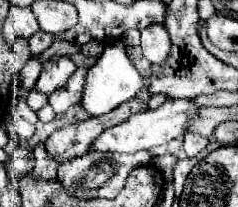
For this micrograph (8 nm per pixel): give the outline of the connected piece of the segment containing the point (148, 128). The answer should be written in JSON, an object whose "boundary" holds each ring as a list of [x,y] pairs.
{"boundary":[[[167,99],[159,109],[149,109],[145,113],[137,113],[137,115],[129,117],[125,123],[103,131],[95,139],[91,149],[93,151],[113,151],[113,153],[115,151],[117,153],[135,153],[141,149],[151,149],[155,145],[169,143],[169,141],[189,133],[187,121],[191,121],[191,117],[195,117],[195,113],[199,113],[199,109],[201,107],[193,99]]]}

